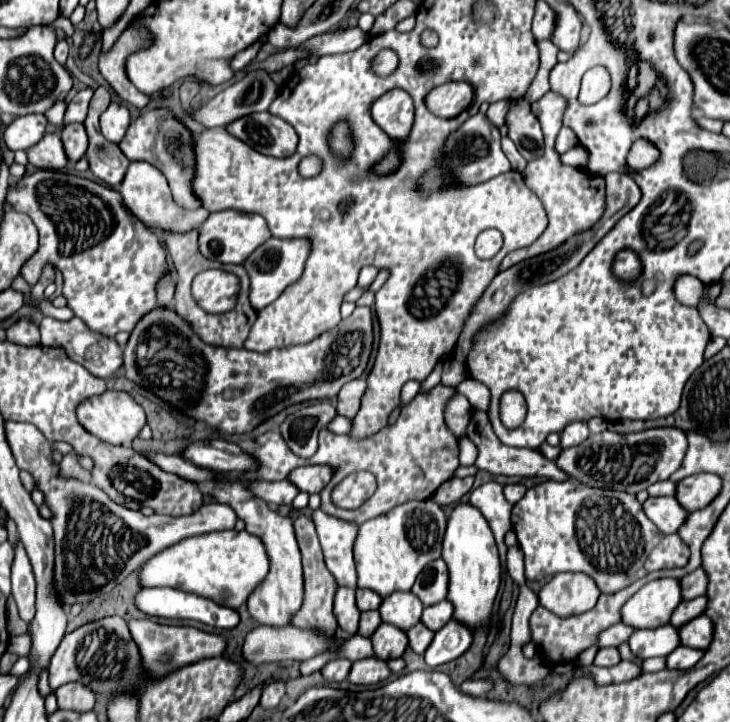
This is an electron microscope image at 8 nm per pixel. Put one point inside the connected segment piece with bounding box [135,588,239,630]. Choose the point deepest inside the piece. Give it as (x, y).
(165, 602)

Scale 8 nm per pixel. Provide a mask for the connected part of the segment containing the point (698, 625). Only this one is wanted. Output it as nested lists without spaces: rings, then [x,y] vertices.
[[[701,614],[701,616],[693,618],[689,624],[681,626],[679,636],[681,636],[683,646],[705,650],[713,638],[713,624],[705,614]]]

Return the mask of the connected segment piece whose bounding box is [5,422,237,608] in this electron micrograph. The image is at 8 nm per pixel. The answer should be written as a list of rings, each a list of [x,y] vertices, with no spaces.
[[[7,422],[5,430],[17,466],[35,478],[37,488],[45,494],[45,504],[53,514],[53,588],[57,588],[63,608],[69,608],[71,604],[89,604],[93,598],[111,592],[131,572],[141,568],[155,552],[161,552],[187,536],[233,530],[237,522],[233,508],[217,502],[205,504],[191,516],[181,518],[161,514],[143,516],[141,512],[115,504],[105,492],[101,492],[101,488],[93,484],[81,484],[81,480],[61,480],[61,476],[57,476],[57,462],[51,456],[51,442],[33,424]]]

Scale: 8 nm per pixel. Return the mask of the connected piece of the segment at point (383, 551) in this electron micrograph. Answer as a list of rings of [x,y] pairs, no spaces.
[[[409,500],[401,506],[395,506],[391,512],[377,516],[373,520],[367,520],[365,524],[359,526],[355,544],[353,544],[353,554],[355,554],[355,564],[357,564],[357,586],[375,590],[381,598],[389,596],[391,592],[397,590],[411,590],[417,574],[433,560],[441,558],[441,542],[443,534],[447,528],[447,516],[443,508],[433,502],[433,500]]]

